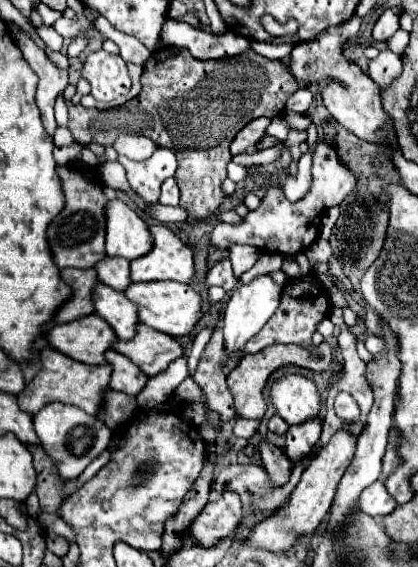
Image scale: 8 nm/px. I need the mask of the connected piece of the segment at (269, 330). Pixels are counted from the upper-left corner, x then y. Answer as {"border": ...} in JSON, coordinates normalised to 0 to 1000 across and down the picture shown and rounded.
{"border":[[[725,446],[711,450],[711,460],[715,460],[725,481],[720,481],[711,492],[701,492],[701,499],[691,499],[691,503],[682,506],[663,549],[658,549],[653,559],[634,570],[634,577],[629,577],[610,594],[596,598],[596,605],[586,608],[581,623],[591,623],[591,619],[596,619],[596,623],[615,623],[615,619],[624,619],[629,612],[653,608],[653,605],[682,605],[682,608],[706,605],[706,608],[739,612],[739,616],[749,612],[749,608],[744,608],[744,591],[749,591],[758,570],[763,570],[773,559],[787,556],[787,541],[792,541],[792,538],[787,538],[787,531],[782,531],[778,513],[773,513],[763,503],[754,503],[754,492],[749,492],[749,489],[739,489],[739,485],[749,485],[749,481],[744,481],[744,474],[739,474],[734,457],[730,457]]]}

